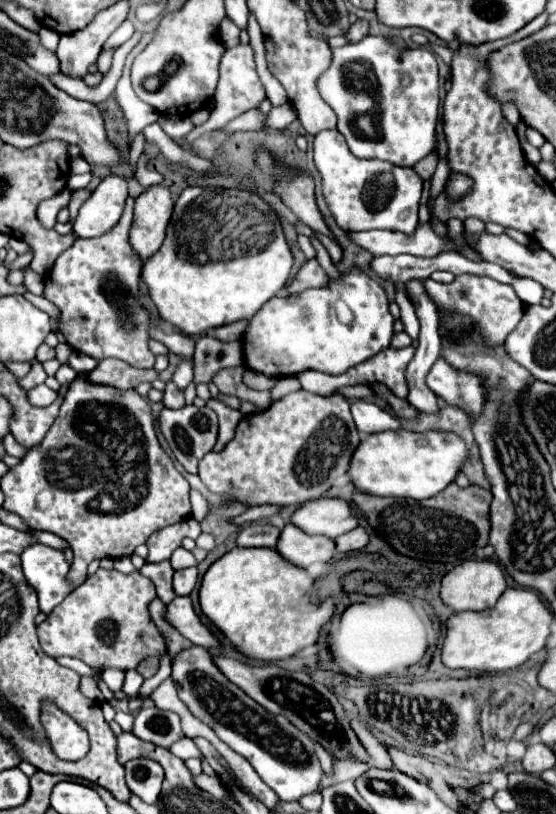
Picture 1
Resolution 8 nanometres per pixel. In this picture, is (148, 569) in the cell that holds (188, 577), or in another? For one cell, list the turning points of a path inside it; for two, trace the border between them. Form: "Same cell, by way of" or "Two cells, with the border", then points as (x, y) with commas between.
Two cells, with the border (174, 571), (172, 585), (174, 592), (178, 597)

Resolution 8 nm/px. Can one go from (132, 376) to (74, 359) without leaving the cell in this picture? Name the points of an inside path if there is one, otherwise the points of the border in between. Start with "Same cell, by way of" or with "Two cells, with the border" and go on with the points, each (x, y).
Two cells, with the border (86, 373), (89, 373), (91, 370), (93, 370), (93, 368), (97, 366), (98, 361)

